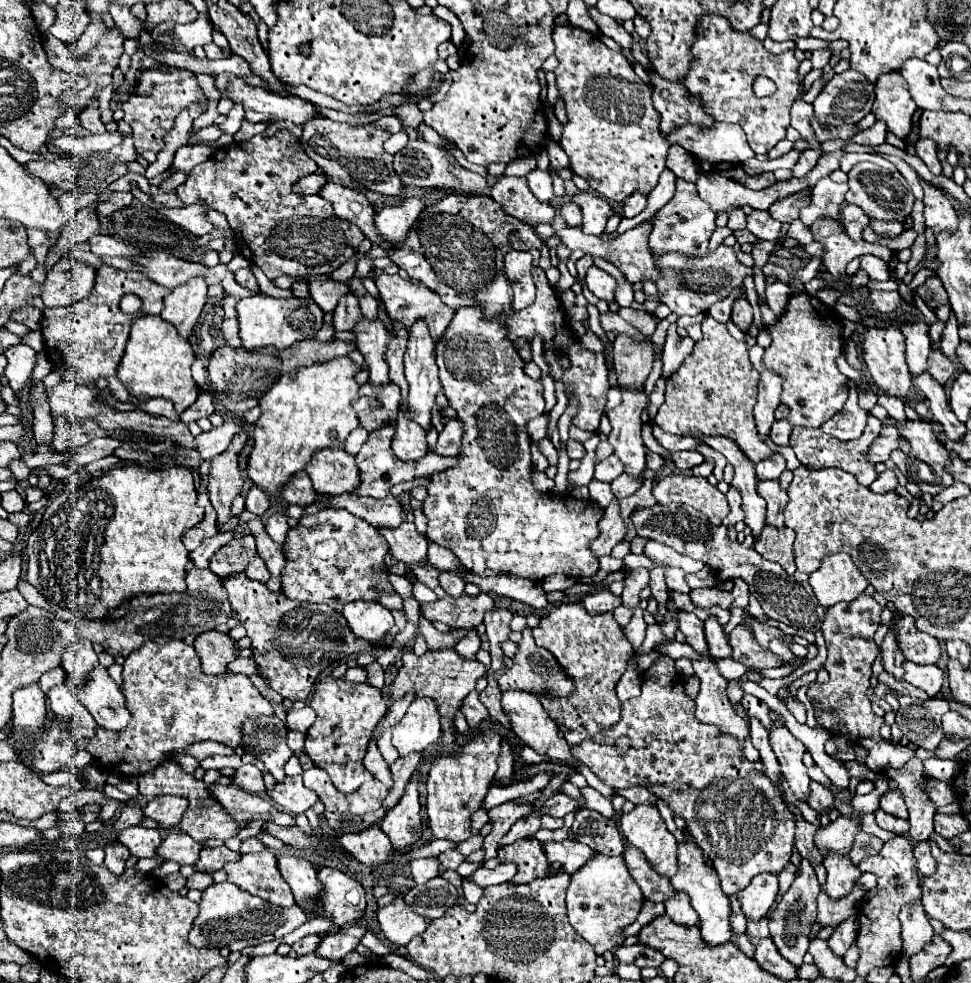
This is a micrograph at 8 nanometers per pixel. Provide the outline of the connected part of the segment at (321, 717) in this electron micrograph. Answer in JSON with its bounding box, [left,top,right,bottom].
[305,676,387,794]

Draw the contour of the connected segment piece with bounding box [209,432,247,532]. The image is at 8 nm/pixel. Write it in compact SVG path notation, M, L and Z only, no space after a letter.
M239 432L231 446L221 452L219 456L215 456L211 460L211 472L209 472L209 496L211 496L211 504L217 510L217 522L219 522L219 530L227 532L233 530L239 522L239 518L231 518L229 508L235 496L243 494L243 476L237 464L237 458L243 450L243 446L247 444L247 434Z

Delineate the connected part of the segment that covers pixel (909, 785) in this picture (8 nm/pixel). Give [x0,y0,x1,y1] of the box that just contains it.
[881,758,937,842]

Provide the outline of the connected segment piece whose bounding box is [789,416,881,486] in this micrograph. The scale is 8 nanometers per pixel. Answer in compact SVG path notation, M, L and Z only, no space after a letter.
M869 416L865 432L861 438L857 440L849 440L849 442L841 442L837 438L829 438L825 432L819 430L809 430L809 428L793 428L791 432L791 448L795 450L801 466L809 468L809 470L823 470L823 468L841 468L849 474L853 474L857 478L857 482L861 486L871 486L871 482L877 478L877 472L873 468L873 464L869 464L869 460L865 458L865 450L869 450L869 446L873 444L873 430L881 430L881 420L877 420L875 416Z

